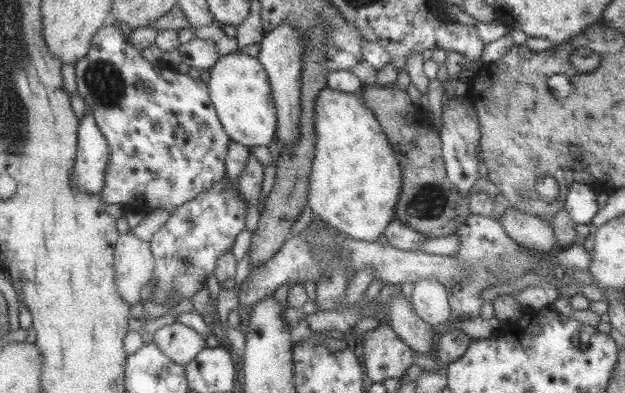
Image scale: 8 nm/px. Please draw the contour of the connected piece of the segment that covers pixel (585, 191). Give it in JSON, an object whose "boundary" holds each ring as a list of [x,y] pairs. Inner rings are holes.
{"boundary":[[[571,182],[561,207],[566,210],[571,221],[577,224],[590,225],[592,217],[598,211],[596,190],[589,184]]]}

